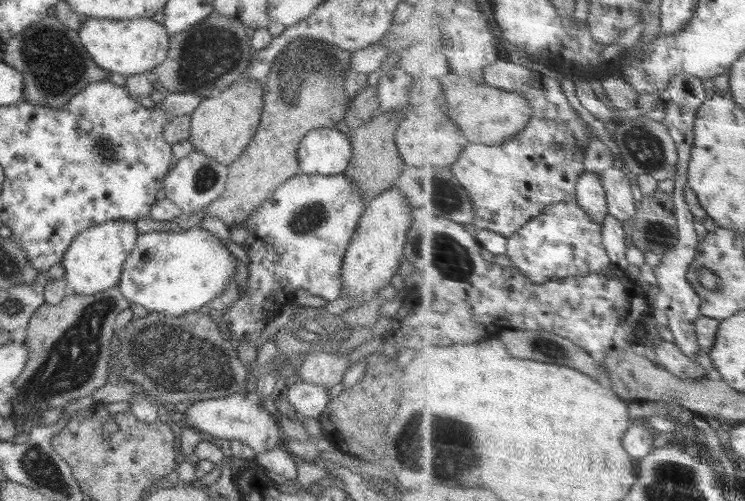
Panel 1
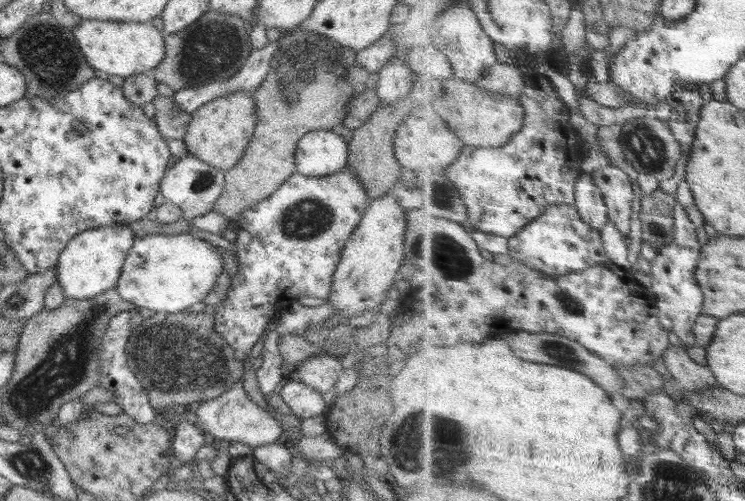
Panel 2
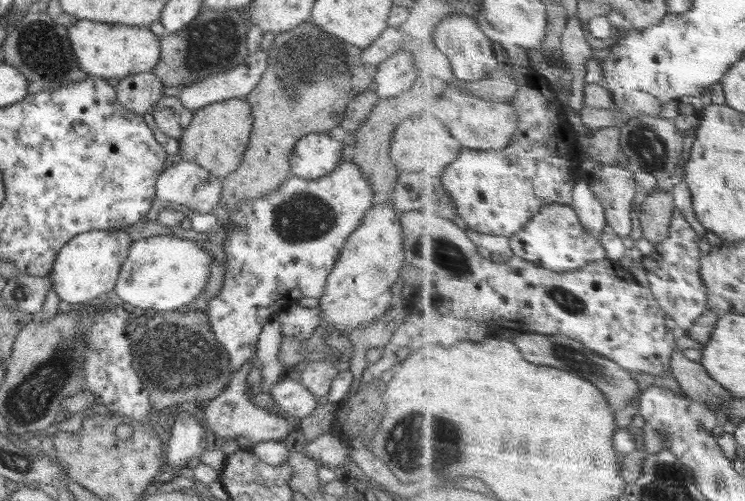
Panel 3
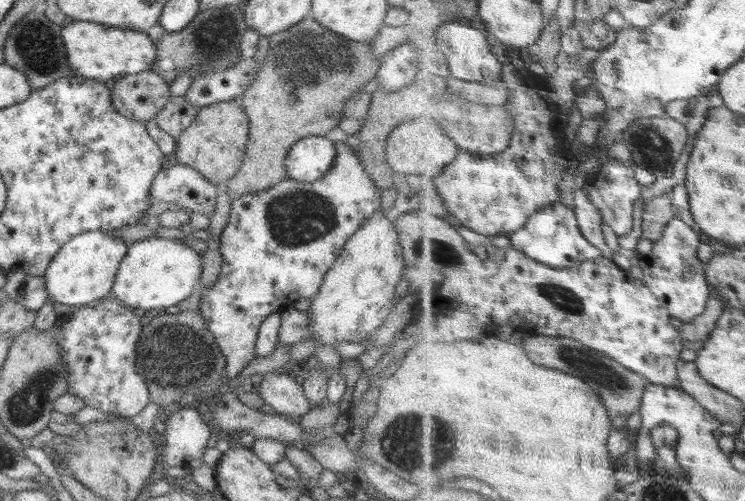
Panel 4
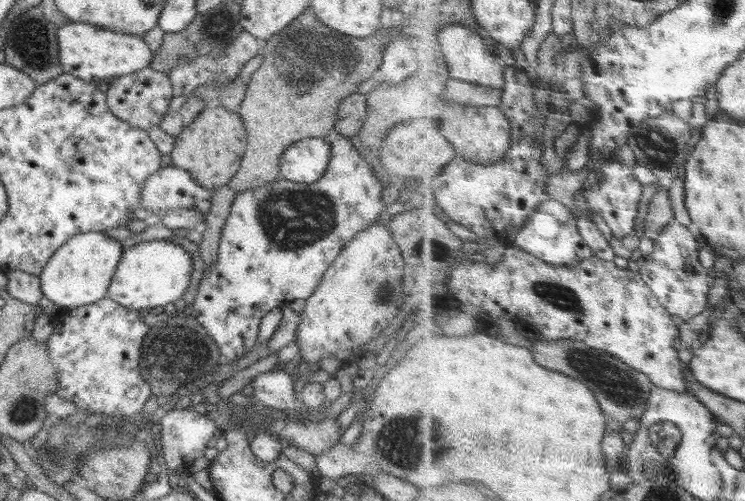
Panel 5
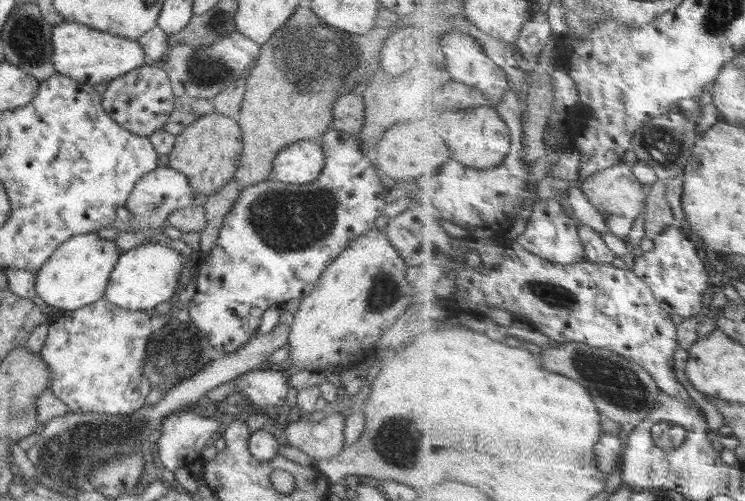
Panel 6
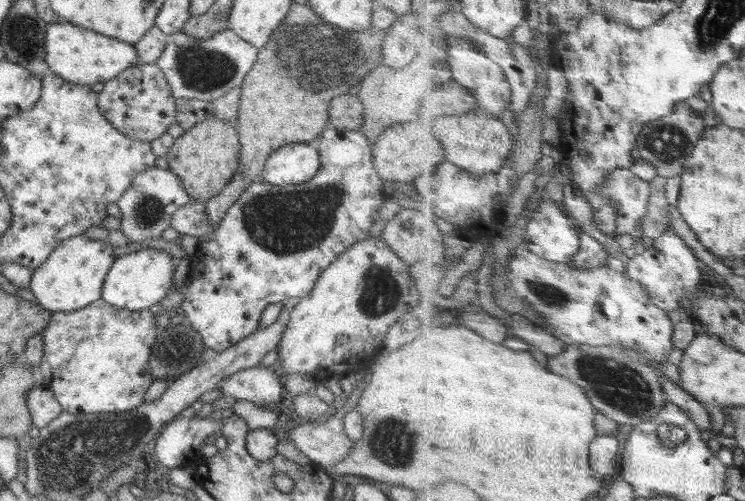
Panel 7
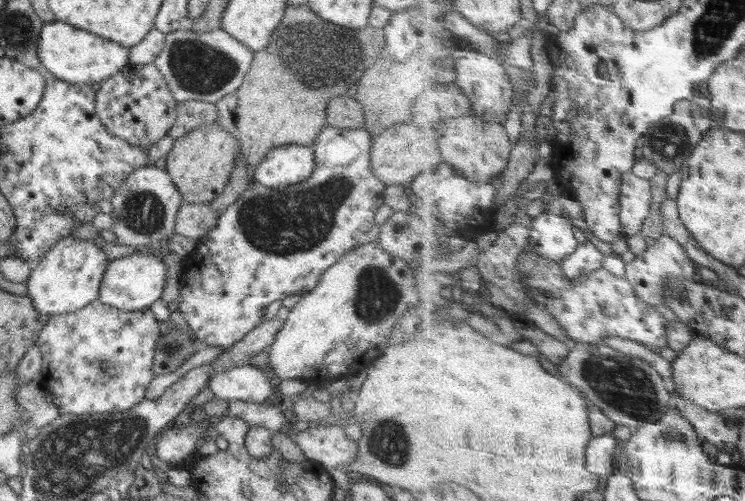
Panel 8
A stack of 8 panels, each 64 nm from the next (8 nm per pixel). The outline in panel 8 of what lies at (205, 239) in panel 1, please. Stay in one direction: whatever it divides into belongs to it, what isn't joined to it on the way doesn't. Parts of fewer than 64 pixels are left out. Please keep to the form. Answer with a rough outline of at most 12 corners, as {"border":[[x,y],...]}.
{"border":[[152,254],[110,261],[98,298],[117,310],[161,298],[166,265]]}

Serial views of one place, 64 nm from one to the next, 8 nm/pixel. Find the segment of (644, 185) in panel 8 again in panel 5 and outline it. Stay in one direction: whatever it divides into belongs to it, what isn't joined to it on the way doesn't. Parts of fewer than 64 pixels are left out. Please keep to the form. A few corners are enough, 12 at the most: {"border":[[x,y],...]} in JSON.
{"border":[[618,160],[582,194],[618,239],[635,232],[644,185]]}

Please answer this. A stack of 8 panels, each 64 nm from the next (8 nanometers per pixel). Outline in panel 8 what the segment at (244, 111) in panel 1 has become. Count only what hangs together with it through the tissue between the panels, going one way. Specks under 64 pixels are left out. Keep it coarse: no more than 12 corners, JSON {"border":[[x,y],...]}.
{"border":[[218,122],[174,141],[164,159],[182,204],[222,194],[240,141]]}

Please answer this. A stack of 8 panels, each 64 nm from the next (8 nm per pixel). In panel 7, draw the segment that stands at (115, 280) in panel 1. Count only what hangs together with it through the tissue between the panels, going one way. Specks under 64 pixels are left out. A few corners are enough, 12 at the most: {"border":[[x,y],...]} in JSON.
{"border":[[65,238],[29,289],[52,314],[102,298],[108,241]]}

